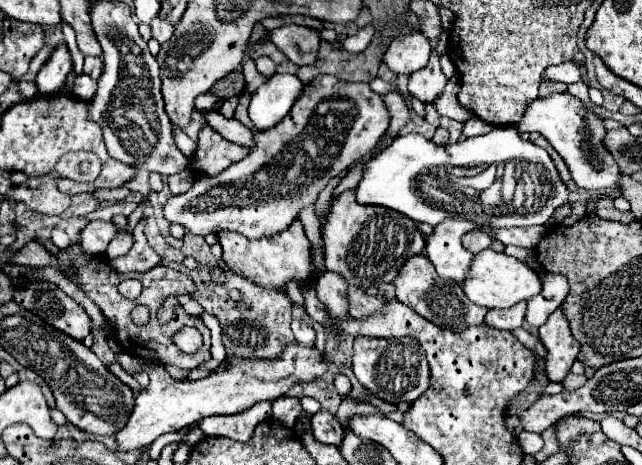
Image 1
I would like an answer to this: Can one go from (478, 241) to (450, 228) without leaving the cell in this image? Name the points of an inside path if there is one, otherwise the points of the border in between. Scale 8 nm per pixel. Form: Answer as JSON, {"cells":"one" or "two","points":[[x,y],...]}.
{"cells":"two","points":[[475,255],[474,253],[471,253],[471,251],[463,247],[461,239],[465,233],[477,229]]}

